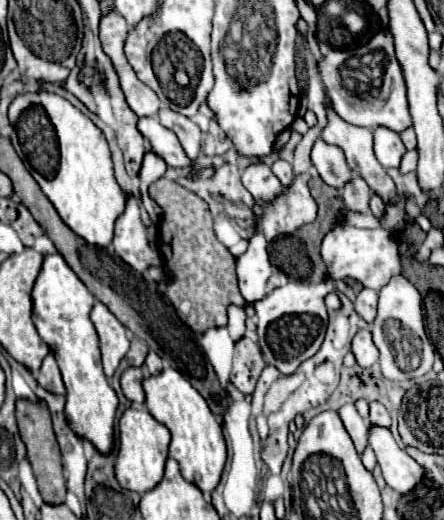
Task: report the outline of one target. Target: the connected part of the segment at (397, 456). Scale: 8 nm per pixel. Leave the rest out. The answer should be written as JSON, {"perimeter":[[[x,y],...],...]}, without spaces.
{"perimeter":[[[370,426],[368,442],[378,458],[384,480],[390,488],[394,488],[396,492],[406,496],[424,480],[424,476],[426,476],[424,466],[420,466],[414,458],[406,456],[406,452],[398,448],[398,444],[388,428]]]}

